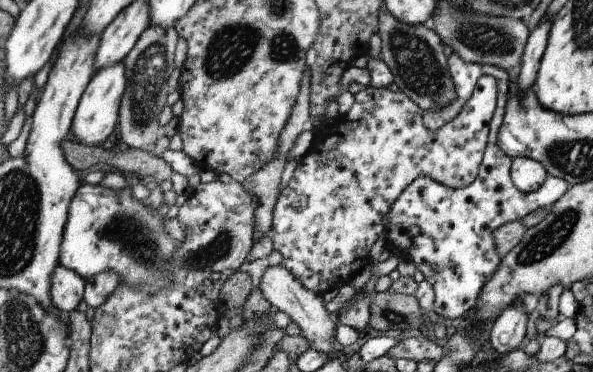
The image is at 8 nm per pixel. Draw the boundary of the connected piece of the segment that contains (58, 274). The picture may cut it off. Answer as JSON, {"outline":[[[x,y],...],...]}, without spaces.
{"outline":[[[61,264],[50,275],[50,300],[53,308],[67,315],[77,307],[84,294],[84,281]]]}

